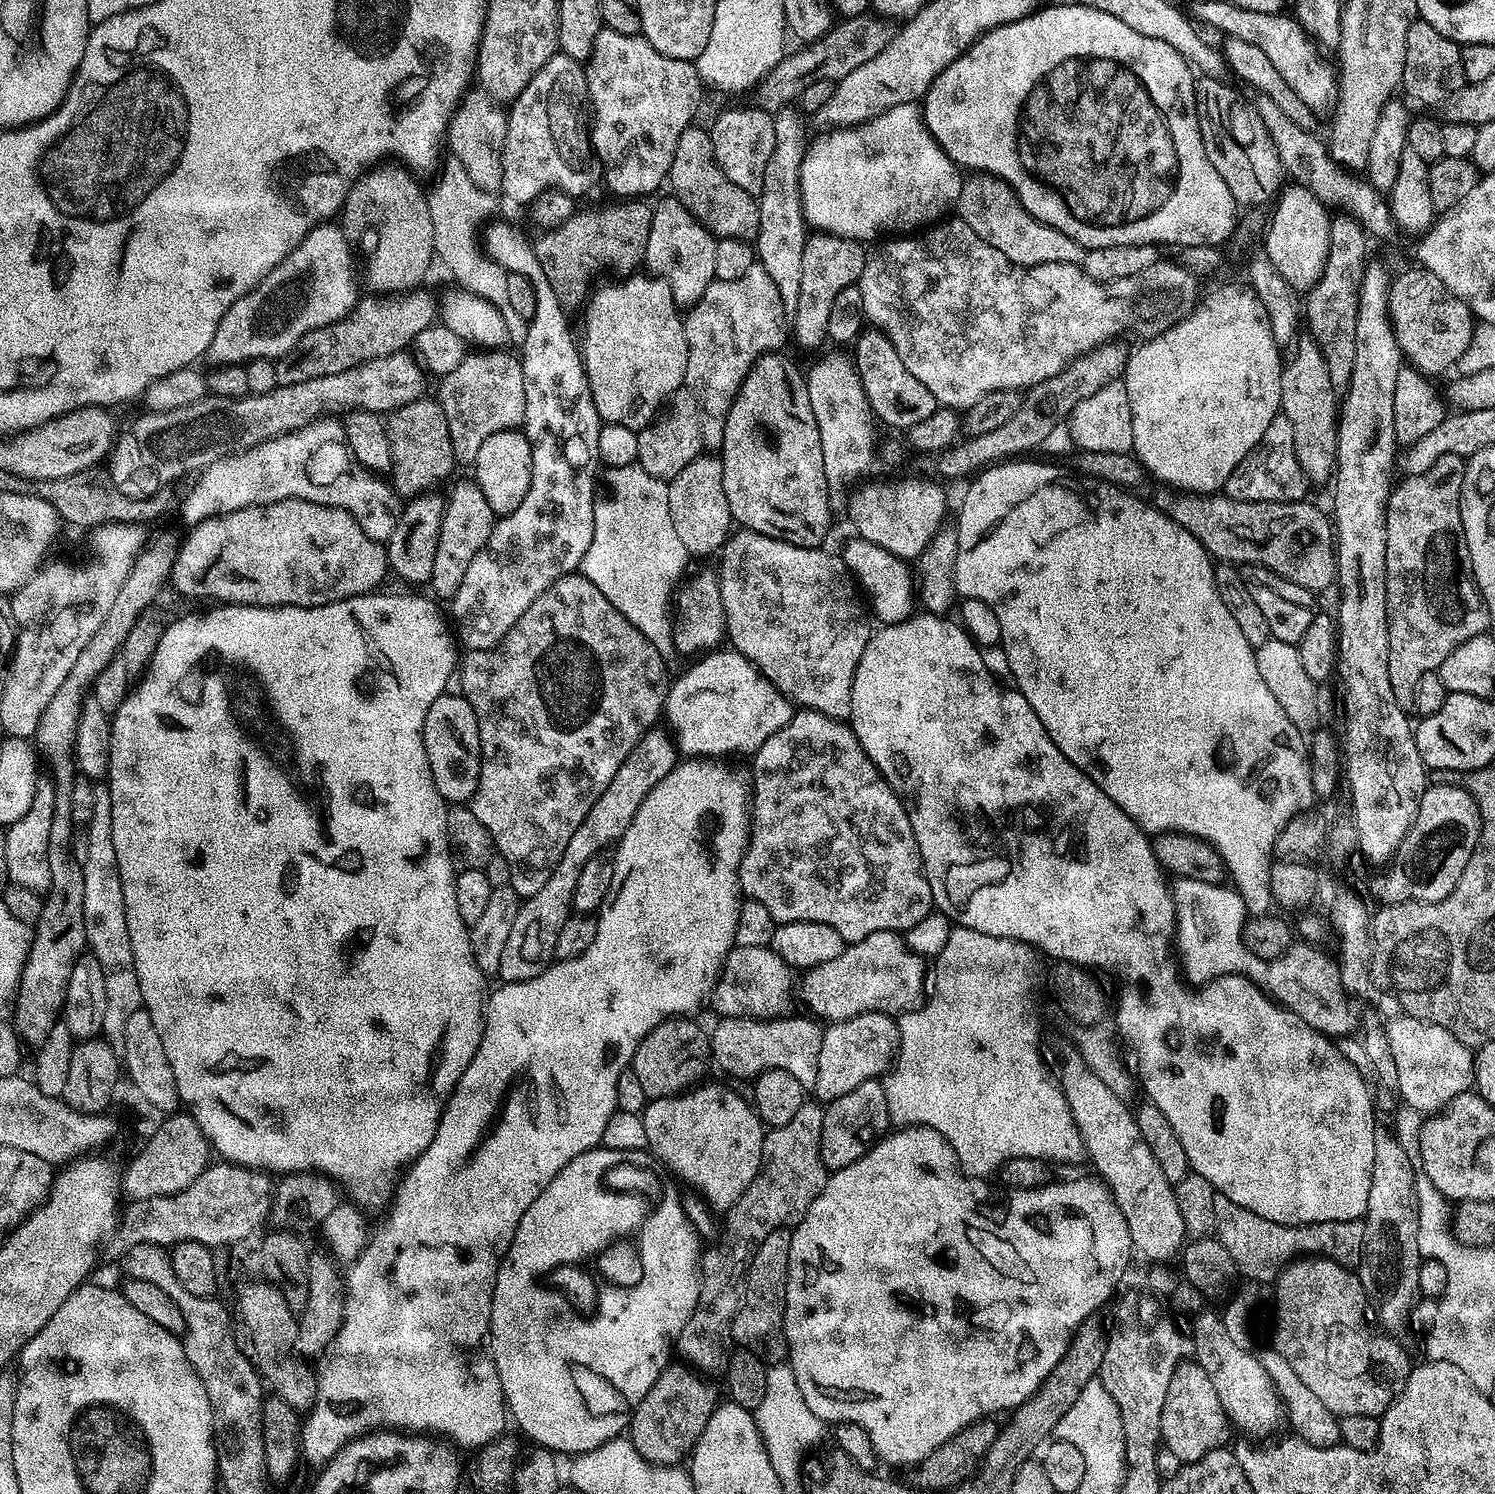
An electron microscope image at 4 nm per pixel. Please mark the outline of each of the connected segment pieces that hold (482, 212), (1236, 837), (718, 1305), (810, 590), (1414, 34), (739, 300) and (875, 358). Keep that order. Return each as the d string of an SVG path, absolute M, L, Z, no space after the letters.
M452 162L449 165L427 195L434 229L435 255L439 261L442 260L463 291L474 293L494 305L506 321L509 343L516 348L523 347L528 321L511 309L507 295L508 273L487 253L482 241L482 231L491 219L489 216L494 210L495 199L491 193L474 186L460 164Z
M1016 458L1011 462L996 462L985 467L971 481L973 484L969 486L968 493L965 494L964 501L960 504L960 521L955 521L954 524L958 534L958 558L954 566L957 593L966 600L986 602L990 606L990 610L994 610L994 615L998 618L998 626L1002 626L1000 644L1006 654L1006 662L1010 662L1011 679L1014 681L1014 687L1016 691L1026 698L1026 702L1030 702L1030 706L1034 706L1034 714L1038 714L1038 722L1042 722L1042 726L1046 726L1048 737L1054 742L1054 746L1058 746L1058 750L1062 750L1062 754L1066 754L1066 758L1070 762L1074 762L1074 766L1078 766L1078 770L1086 773L1096 783L1098 790L1102 790L1102 794L1106 794L1106 798L1110 798L1110 802L1118 805L1139 828L1144 829L1145 833L1179 832L1185 836L1196 836L1199 840L1205 840L1206 843L1211 844L1212 849L1224 859L1224 867L1230 880L1232 876L1231 885L1243 898L1247 915L1256 917L1271 913L1274 905L1272 903L1272 891L1270 890L1270 870L1274 863L1276 839L1278 834L1282 834L1282 826L1286 826L1286 822L1290 822L1290 818L1294 818L1302 811L1311 809L1314 804L1306 736L1305 733L1298 731L1294 726L1294 722L1290 722L1290 718L1286 718L1286 710L1282 710L1282 706L1278 706L1274 694L1270 694L1266 682L1262 682L1262 674L1258 674L1256 650L1250 646L1250 642L1246 642L1246 637L1242 634L1242 629L1235 624L1234 618L1230 615L1230 610L1226 610L1222 598L1218 598L1213 557L1209 556L1208 551L1202 546L1202 542L1198 542L1198 538L1194 538L1194 534L1190 534L1190 530L1178 526L1178 522L1171 520L1166 513L1161 512L1147 499L1125 489L1103 484L1097 480L1085 482L1073 475L1067 467L1055 468L1052 464L1039 464L1038 461L1032 459L1036 458Z
M805 1102L805 1104L794 1113L794 1118L790 1118L790 1122L786 1122L786 1126L778 1126L777 1128L768 1128L764 1134L762 1142L762 1162L758 1174L754 1178L754 1182L750 1182L750 1186L746 1186L746 1190L742 1194L742 1198L738 1198L738 1202L734 1202L734 1206L723 1213L722 1220L724 1225L720 1228L720 1237L717 1238L716 1244L712 1244L703 1249L700 1257L700 1293L698 1294L698 1302L694 1306L694 1314L690 1314L690 1318L686 1322L686 1326L682 1326L679 1336L674 1341L675 1351L680 1352L679 1359L685 1365L691 1366L697 1373L706 1374L704 1372L720 1372L723 1373L728 1366L729 1349L724 1349L724 1343L729 1343L730 1333L732 1330L732 1320L736 1317L736 1312L740 1309L740 1303L744 1300L744 1283L748 1277L750 1270L750 1262L754 1258L754 1254L758 1250L758 1246L762 1246L762 1242L766 1242L766 1237L774 1234L774 1230L779 1228L788 1228L794 1226L804 1217L806 1210L810 1210L810 1202L814 1202L814 1198L818 1198L818 1194L822 1194L822 1190L826 1186L830 1172L824 1167L822 1158L820 1157L820 1143L822 1142L822 1118L824 1117L825 1105L820 1102Z
M741 527L729 535L718 553L720 601L731 647L752 661L793 705L813 708L827 716L848 718L852 715L854 674L874 628L868 625L869 613L858 595L852 573L844 565L843 555L824 551L823 547L794 546L776 536Z
M1417 18L1406 33L1406 62L1402 70L1403 95L1409 101L1417 100L1420 104L1440 106L1455 92L1462 90L1466 81L1462 74L1460 49L1461 45L1455 40L1446 38L1446 34L1438 34L1438 30L1430 26L1430 22Z
M758 262L750 266L750 270L746 270L746 274L742 274L742 278L734 278L734 282L722 282L715 279L712 285L706 290L706 294L702 294L702 298L697 304L691 305L687 309L686 315L683 317L684 333L686 334L686 346L688 347L688 357L686 358L686 374L684 375L684 384L695 394L700 405L700 443L705 449L719 450L722 446L722 438L724 437L724 427L726 426L726 414L730 410L732 400L736 396L736 391L742 386L742 382L748 377L748 372L753 364L760 359L761 356L783 349L784 332L786 336L786 309L782 298L778 294L778 286L774 286L774 278L770 278L770 274L766 274L766 270Z
M868 330L855 341L856 356L854 363L856 373L860 375L862 386L866 390L868 404L872 407L873 417L892 428L906 430L914 426L914 422L922 422L922 418L930 418L938 407L934 394L906 370L902 358L898 358L898 350L894 350L894 342L886 338L882 332Z

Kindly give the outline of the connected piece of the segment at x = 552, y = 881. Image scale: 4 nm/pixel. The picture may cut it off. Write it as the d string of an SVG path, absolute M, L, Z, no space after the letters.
M653 726L645 732L644 737L634 746L634 750L630 750L626 762L622 762L622 766L618 766L618 774L614 774L614 778L610 778L610 786L606 786L606 790L602 790L598 802L594 802L594 806L590 806L590 814L586 814L582 826L578 826L578 830L574 830L574 835L570 837L570 843L566 846L566 850L562 850L562 858L552 867L552 873L546 878L542 890L538 890L538 894L527 897L521 903L518 918L514 918L510 938L506 938L506 948L502 950L500 958L498 976L503 983L526 982L530 978L542 974L549 964L553 963L559 930L562 929L563 923L573 911L572 891L576 888L578 874L582 874L582 866L586 866L586 862L590 862L590 858L603 851L608 846L606 844L612 846L620 841L622 834L626 834L630 822L634 822L634 814L638 814L638 806L642 806L646 794L650 794L650 790L654 790L654 786L658 786L658 782L662 782L662 778L666 778L666 774L670 774L670 770L675 768L678 763L678 745L675 739L667 731L665 732L660 729L660 726Z

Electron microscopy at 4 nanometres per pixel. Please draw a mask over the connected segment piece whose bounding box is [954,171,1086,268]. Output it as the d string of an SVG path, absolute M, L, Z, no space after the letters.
M981 171L979 174L969 175L965 179L954 208L955 211L960 211L957 212L959 219L964 220L966 226L970 226L970 230L974 230L974 234L978 234L978 238L982 238L982 242L990 242L990 246L994 246L994 250L999 250L1001 254L1006 254L1006 258L1012 264L1019 264L1022 268L1033 268L1050 262L1083 265L1086 251L1084 247L1078 242L1074 242L1074 238L1066 238L1066 234L1062 234L1062 230L1054 230L1054 226L1038 222L1038 218L1034 218L1030 214L1030 210L1026 210L1026 206L1022 206L1014 189L991 172Z

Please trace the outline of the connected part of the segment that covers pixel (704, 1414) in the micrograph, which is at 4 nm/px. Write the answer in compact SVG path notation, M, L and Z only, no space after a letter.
M678 1362L669 1363L658 1382L650 1386L646 1398L638 1402L630 1421L630 1439L632 1450L643 1460L649 1460L652 1464L676 1466L700 1441L702 1430L709 1424L710 1414L718 1403L715 1390L702 1380L705 1379L689 1367Z

